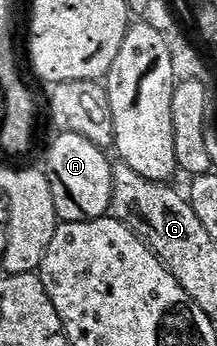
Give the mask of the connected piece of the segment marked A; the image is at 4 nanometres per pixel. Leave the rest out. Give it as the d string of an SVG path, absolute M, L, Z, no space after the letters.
M65 132L50 146L44 169L52 188L53 204L61 223L85 222L92 218L105 218L116 198L116 174L110 171L107 151L79 134Z

